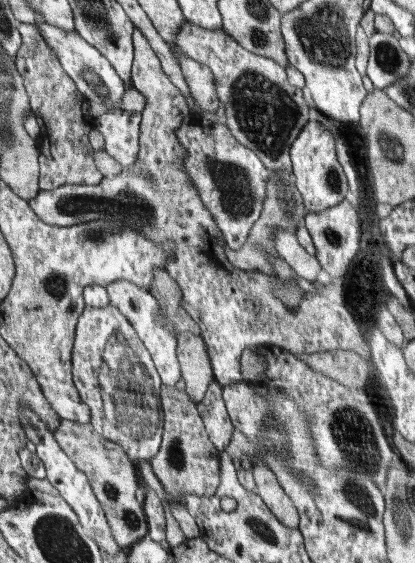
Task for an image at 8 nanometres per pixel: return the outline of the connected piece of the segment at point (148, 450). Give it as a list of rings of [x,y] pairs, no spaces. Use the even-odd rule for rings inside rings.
[[[111,302],[99,308],[87,306],[80,314],[72,350],[72,379],[81,399],[92,410],[91,424],[99,434],[122,446],[134,466],[156,456],[164,444],[165,410],[161,403],[164,380],[153,362],[152,352],[144,346],[128,318]]]

